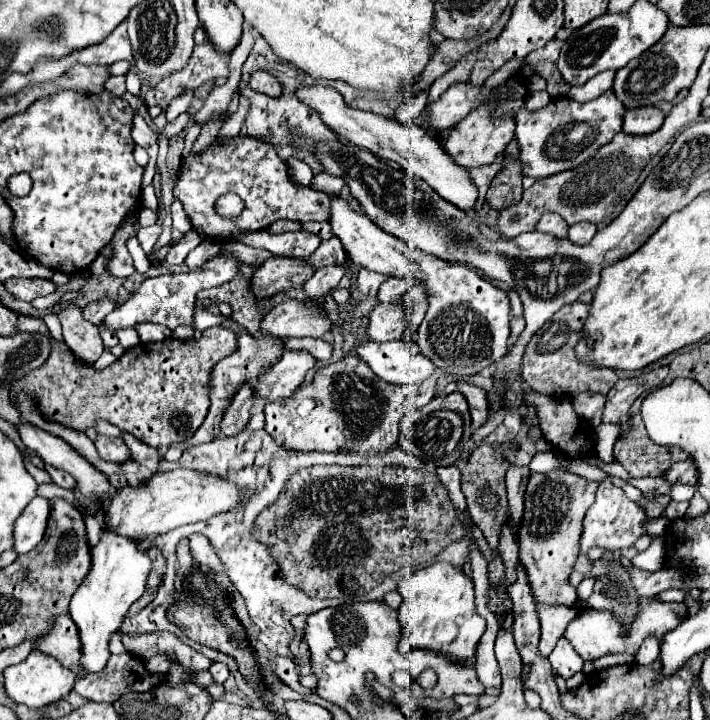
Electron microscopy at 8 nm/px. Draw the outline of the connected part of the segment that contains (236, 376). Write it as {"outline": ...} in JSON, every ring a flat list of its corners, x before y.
{"outline":[[239,334,237,336,237,348,233,354,225,356,223,360,219,360,213,368,211,368,211,378,209,378,209,384,207,384,207,390,209,390,209,398,211,398,211,406,209,406,209,412,207,412,207,418,205,422,201,424,201,428,191,436,189,444,201,444,201,442,209,442,213,438,219,436,219,422,223,418,223,408,227,408,231,396,235,394,235,388,239,384,243,384,243,380,255,380,255,376,259,374,259,370,267,364,273,364,279,360,279,356,285,352,283,348,283,340,279,342,261,342,261,340,255,340,253,336,249,334]]}

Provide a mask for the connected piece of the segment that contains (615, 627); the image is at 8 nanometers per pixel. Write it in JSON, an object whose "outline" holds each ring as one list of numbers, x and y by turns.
{"outline":[[641,598,639,612,633,616,629,624,621,622,613,612,585,608,565,630,565,638,573,644,577,654,583,660,597,660,607,654,637,654,641,642,649,636,663,638,667,632,677,628,689,616,689,608,679,602,661,602,655,598]]}

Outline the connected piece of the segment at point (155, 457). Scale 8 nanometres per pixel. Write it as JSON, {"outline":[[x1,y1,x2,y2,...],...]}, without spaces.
{"outline":[[123,434,123,440,129,444,129,450,131,450,133,460,137,460,137,462,143,464,143,466,147,466,153,474,159,472,159,470,157,470,157,464,159,464,159,458,161,458,161,456,159,456,159,452,157,452,155,448,143,444,141,440,137,440,137,438,131,436,131,434]]}

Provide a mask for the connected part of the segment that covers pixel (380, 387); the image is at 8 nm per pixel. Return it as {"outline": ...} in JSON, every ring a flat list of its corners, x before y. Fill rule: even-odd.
{"outline":[[353,356,317,370,309,386,299,386,287,400,265,404,265,430,283,446,295,450,351,450,385,452,397,442,399,420,411,410,425,406,435,394,437,380,425,380,421,386,389,392,389,384,375,378,369,366]]}

